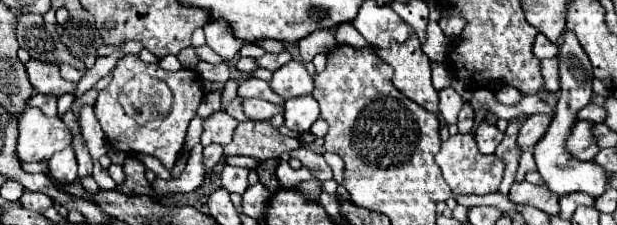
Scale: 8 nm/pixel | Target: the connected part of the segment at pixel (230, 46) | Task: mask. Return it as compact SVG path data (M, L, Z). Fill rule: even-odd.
M218 19L214 23L208 23L204 27L204 33L206 33L206 43L224 59L224 61L230 61L234 59L234 55L238 55L238 51L242 49L244 41L234 37L230 25L224 21L224 19Z

